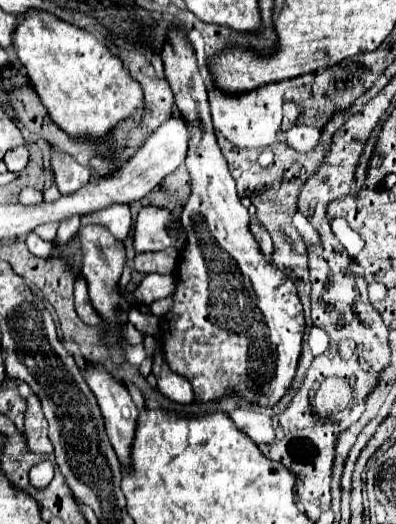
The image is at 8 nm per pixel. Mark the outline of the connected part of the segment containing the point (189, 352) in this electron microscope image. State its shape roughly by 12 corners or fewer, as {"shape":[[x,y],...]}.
{"shape":[[195,52],[165,78],[189,128],[169,368],[199,402],[275,406],[305,332],[217,144]]}

